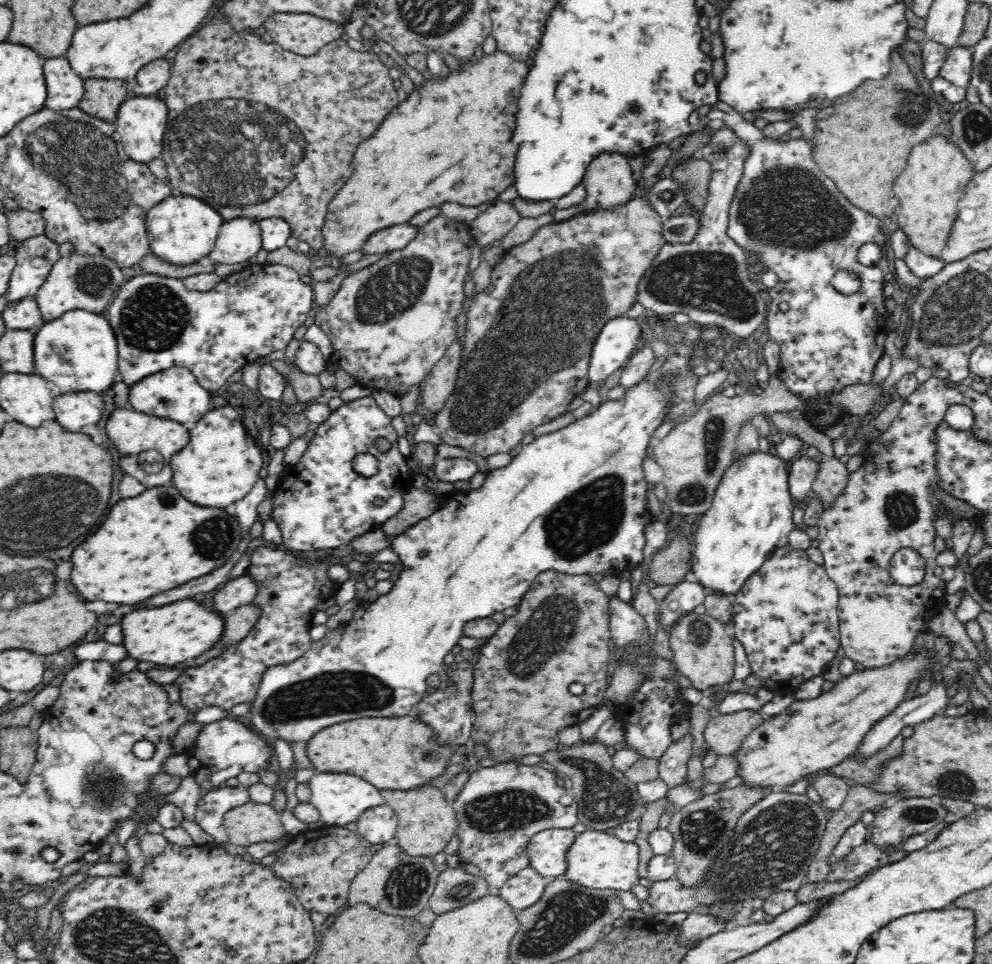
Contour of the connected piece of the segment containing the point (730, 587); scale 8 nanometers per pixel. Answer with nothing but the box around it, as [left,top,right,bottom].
[690,450,797,597]

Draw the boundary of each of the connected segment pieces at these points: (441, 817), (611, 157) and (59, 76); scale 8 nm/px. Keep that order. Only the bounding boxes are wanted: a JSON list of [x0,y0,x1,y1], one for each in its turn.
[[382,786,458,857],[554,152,636,223],[44,58,85,111]]

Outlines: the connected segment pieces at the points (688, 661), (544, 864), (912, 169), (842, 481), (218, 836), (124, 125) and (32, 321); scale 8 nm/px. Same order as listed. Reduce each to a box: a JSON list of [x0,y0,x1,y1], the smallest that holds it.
[[669,611,734,692],[526,829,575,876],[892,136,974,258],[811,457,848,508],[194,785,250,844],[116,96,168,164],[2,297,41,330]]

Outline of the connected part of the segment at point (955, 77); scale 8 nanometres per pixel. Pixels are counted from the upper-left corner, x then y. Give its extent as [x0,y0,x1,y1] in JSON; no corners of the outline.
[940,47,972,87]

